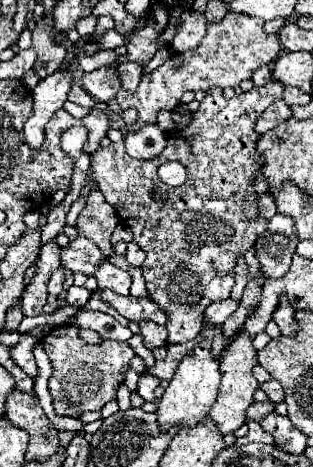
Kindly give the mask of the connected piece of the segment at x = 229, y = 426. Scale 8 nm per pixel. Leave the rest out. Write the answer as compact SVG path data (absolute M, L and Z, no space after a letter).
M239 334L231 346L225 348L221 360L219 360L219 370L221 370L221 390L217 394L217 400L209 412L209 418L217 424L221 434L235 432L243 422L245 422L245 410L253 404L253 392L259 388L259 382L253 378L251 368L257 364L257 352L251 344L251 338L247 334Z

